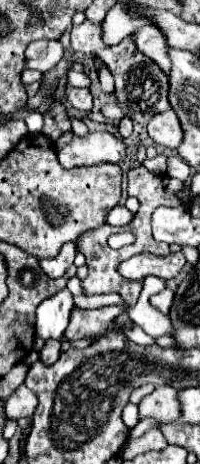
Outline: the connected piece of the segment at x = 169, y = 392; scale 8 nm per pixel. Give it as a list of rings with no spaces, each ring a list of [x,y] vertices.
[[[156,387],[138,405],[138,419],[154,419],[158,423],[172,423],[180,417],[180,405],[174,387]]]

